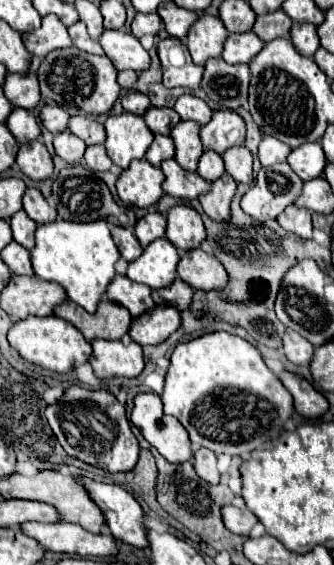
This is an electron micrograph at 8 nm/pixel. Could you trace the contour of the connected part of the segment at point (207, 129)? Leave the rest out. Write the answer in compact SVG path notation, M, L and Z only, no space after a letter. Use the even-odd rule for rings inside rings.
M220 109L220 111L214 111L210 123L202 125L200 137L202 137L204 149L212 149L222 155L230 147L244 145L246 123L236 111Z

